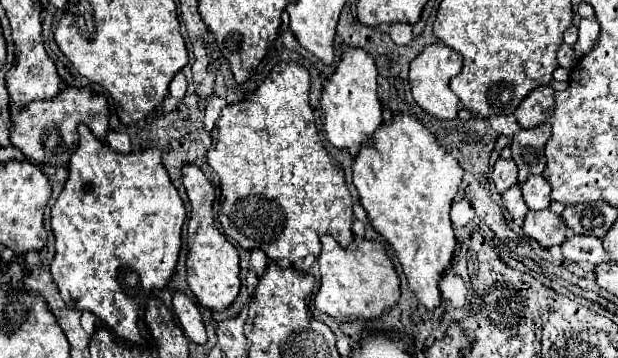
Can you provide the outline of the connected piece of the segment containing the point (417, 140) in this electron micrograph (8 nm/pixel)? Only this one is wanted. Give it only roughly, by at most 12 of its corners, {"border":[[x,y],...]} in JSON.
{"border":[[394,113],[352,163],[360,203],[426,309],[462,167]]}

